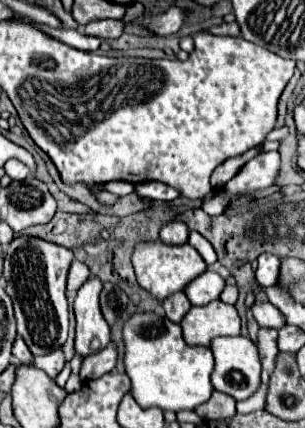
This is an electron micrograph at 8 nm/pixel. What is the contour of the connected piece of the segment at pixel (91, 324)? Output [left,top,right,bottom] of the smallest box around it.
[73,276,109,356]

